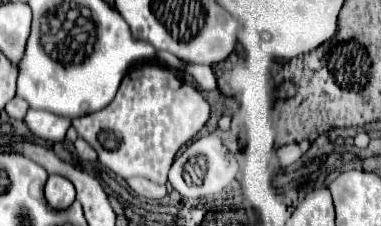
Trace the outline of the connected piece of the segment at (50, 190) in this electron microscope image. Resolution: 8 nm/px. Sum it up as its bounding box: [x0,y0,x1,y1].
[45,175,75,209]

